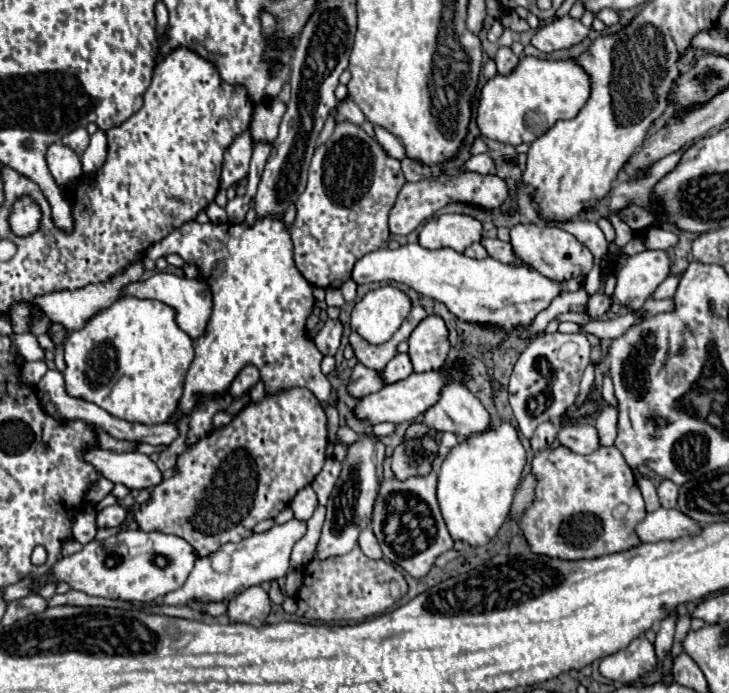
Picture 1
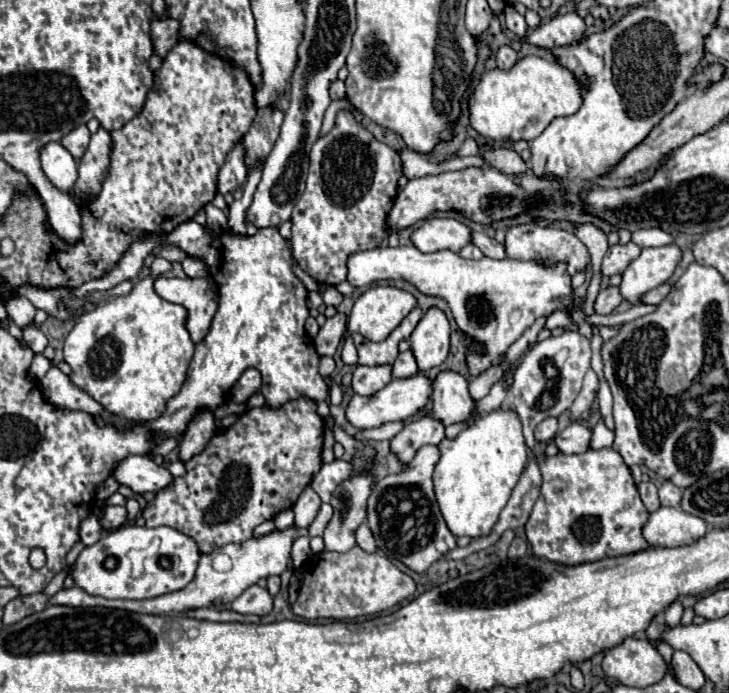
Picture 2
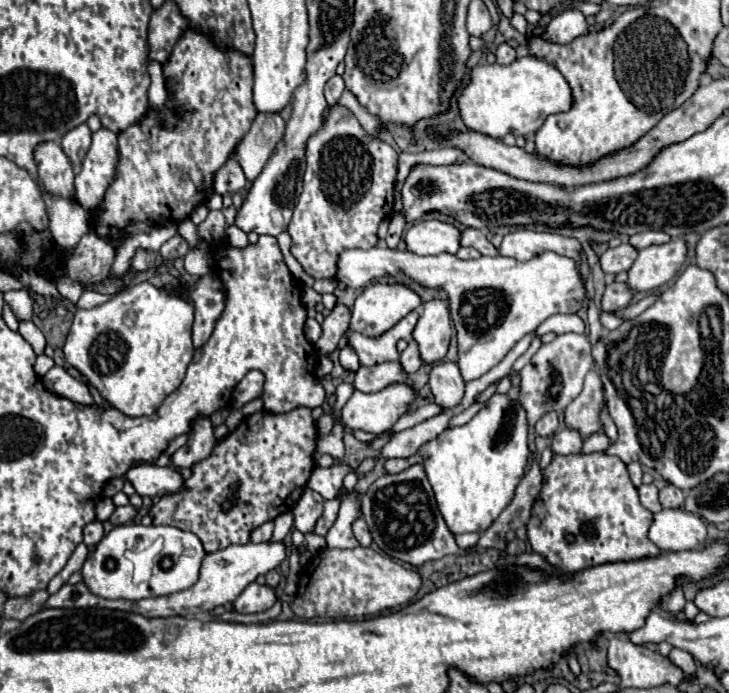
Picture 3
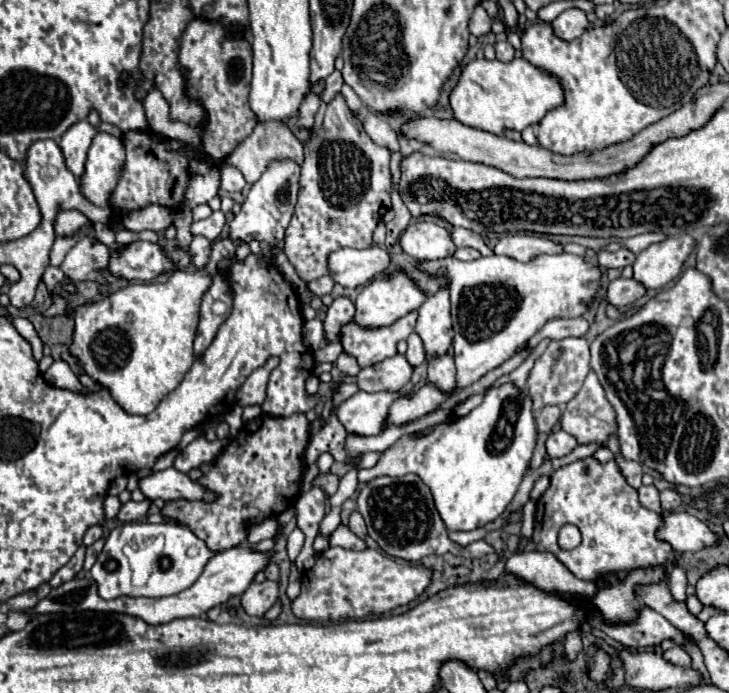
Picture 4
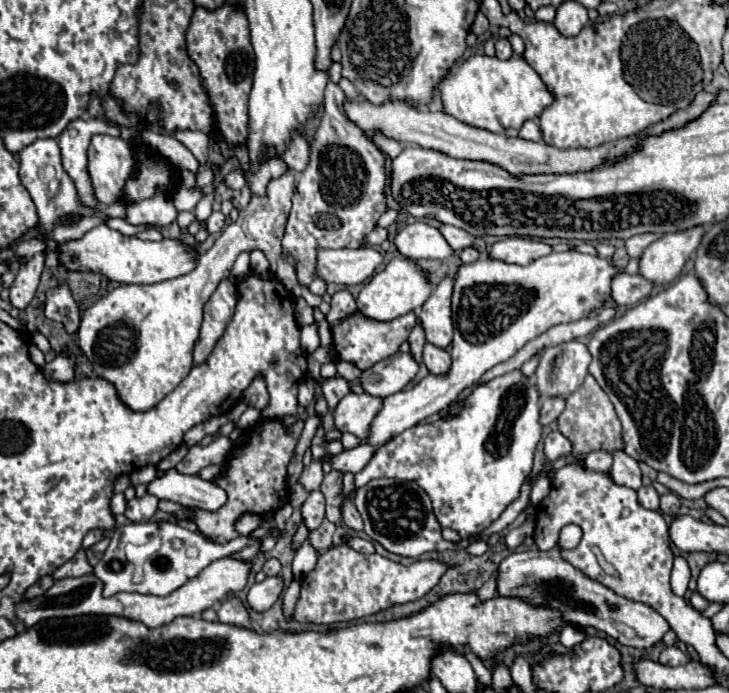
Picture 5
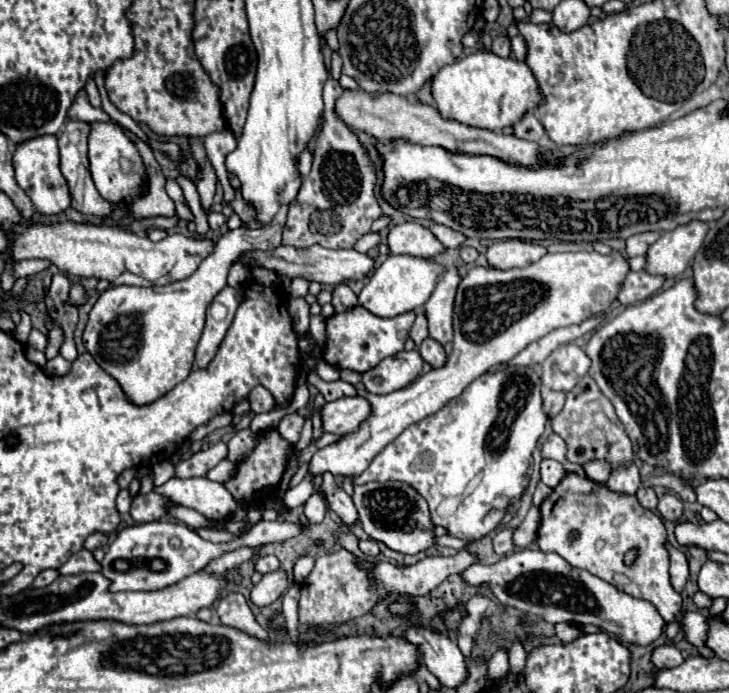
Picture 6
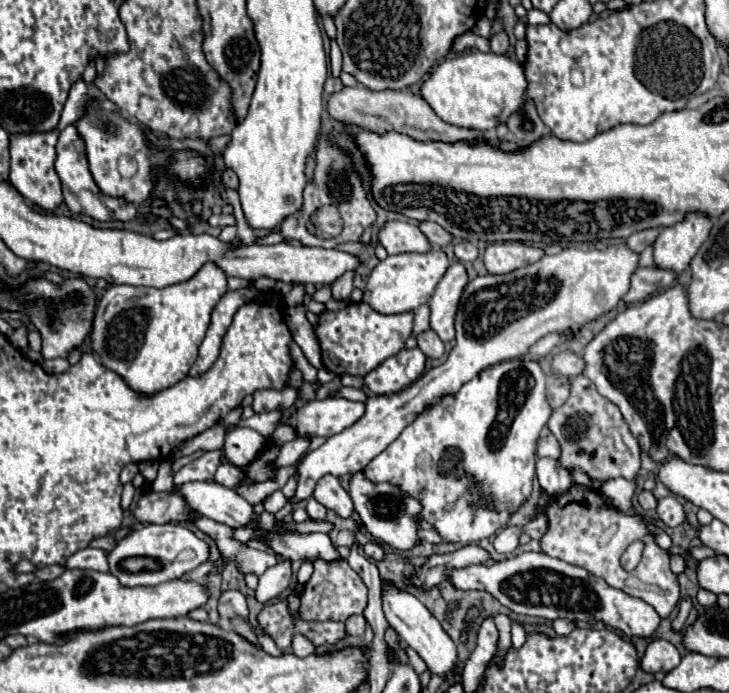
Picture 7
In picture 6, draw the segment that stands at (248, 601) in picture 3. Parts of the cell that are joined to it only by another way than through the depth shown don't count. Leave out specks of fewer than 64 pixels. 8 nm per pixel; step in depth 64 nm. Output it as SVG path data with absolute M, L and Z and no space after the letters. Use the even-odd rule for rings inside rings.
M278 568L262 576L262 580L252 588L252 602L256 606L270 606L288 590L288 574Z

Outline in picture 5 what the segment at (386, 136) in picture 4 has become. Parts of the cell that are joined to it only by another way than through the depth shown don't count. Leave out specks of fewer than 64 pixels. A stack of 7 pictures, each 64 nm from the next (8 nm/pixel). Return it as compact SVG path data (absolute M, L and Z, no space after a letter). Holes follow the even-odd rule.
M374 136L372 138L376 146L380 146L390 158L396 158L400 152L402 152L402 144L396 142L396 140L384 140L384 136Z

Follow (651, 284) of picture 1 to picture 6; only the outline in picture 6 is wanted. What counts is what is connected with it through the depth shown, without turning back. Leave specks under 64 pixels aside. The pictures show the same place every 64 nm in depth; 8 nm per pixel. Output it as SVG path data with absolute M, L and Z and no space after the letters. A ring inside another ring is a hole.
M692 220L688 224L664 232L648 248L646 272L664 274L668 278L680 276L694 258L694 254L700 250L706 232L708 232L708 224L700 220Z

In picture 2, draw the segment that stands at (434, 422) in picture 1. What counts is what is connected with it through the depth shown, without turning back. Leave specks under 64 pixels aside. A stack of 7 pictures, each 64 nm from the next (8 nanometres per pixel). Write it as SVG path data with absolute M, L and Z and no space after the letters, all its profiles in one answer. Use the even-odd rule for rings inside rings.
M442 370L432 380L432 400L432 416L442 420L444 426L474 418L472 410L476 402L468 394L468 382L454 370Z

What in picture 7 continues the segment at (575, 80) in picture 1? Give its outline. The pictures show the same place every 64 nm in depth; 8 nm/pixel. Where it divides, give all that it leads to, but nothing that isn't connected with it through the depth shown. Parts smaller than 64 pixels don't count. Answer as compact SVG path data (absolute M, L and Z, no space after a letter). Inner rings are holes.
M476 50L438 62L422 82L420 96L448 124L478 132L494 132L498 124L508 120L508 116L520 108L526 84L520 62L494 52L482 54Z

